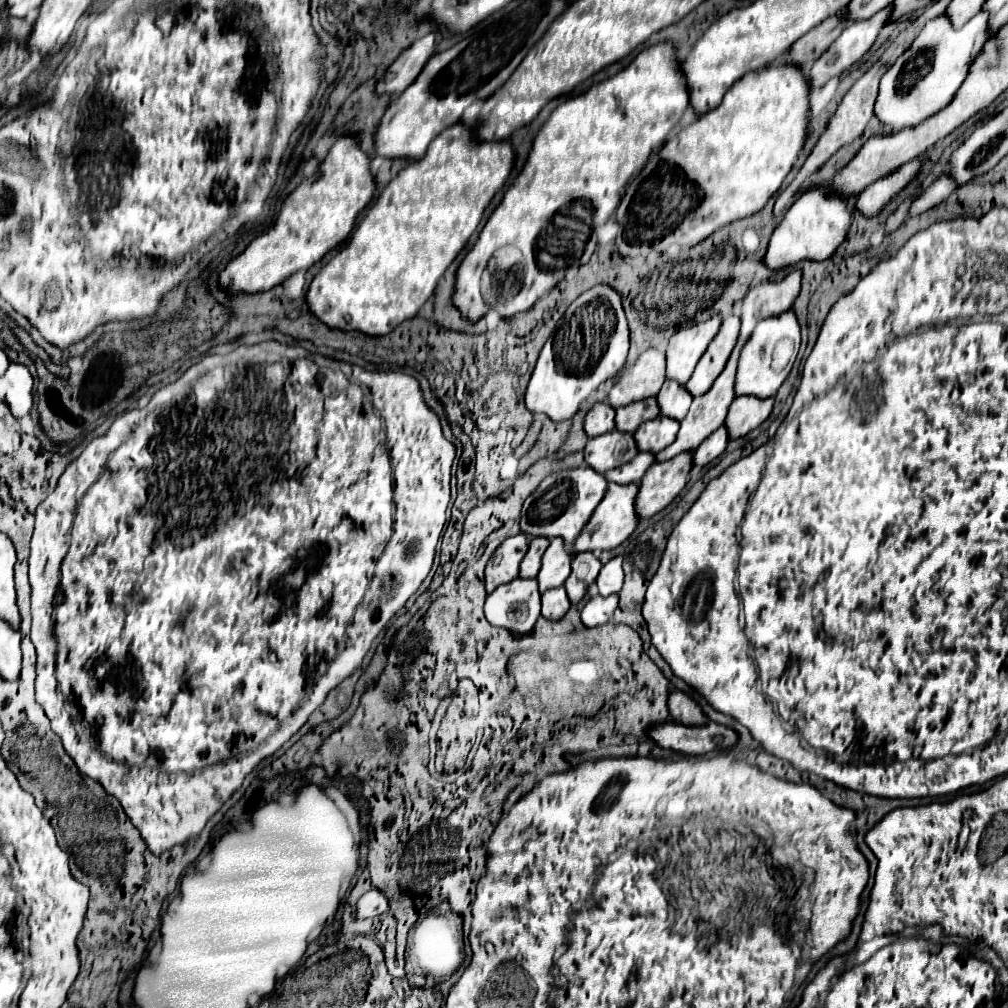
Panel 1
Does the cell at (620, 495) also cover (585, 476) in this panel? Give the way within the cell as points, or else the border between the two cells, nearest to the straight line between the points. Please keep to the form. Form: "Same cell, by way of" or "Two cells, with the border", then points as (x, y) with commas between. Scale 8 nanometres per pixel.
Two cells, with the border (572, 547), (578, 535), (585, 529), (586, 523), (591, 519), (593, 512), (605, 497), (608, 483)

